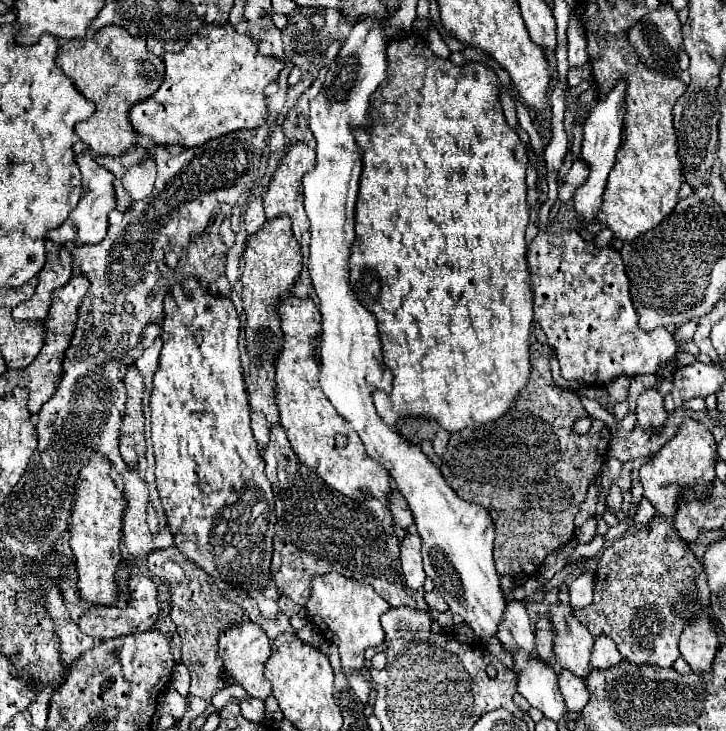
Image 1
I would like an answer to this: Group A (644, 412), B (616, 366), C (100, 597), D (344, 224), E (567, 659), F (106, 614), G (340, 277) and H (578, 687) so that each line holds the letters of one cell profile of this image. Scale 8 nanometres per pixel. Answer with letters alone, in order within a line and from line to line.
A
B
C
D G
E
F
H

